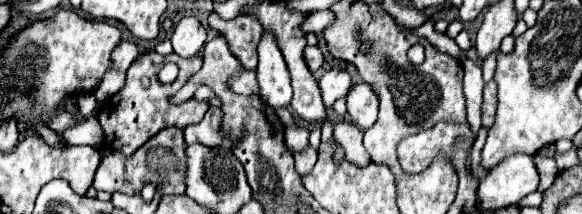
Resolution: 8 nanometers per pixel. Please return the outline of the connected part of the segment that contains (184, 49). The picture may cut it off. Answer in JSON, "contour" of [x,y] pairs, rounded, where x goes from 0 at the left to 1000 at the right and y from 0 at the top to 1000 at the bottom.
{"contour":[[[333,75],[313,84],[302,112],[296,159],[296,215],[306,262],[313,271],[333,262],[351,215],[351,196],[354,196],[354,131]]]}

